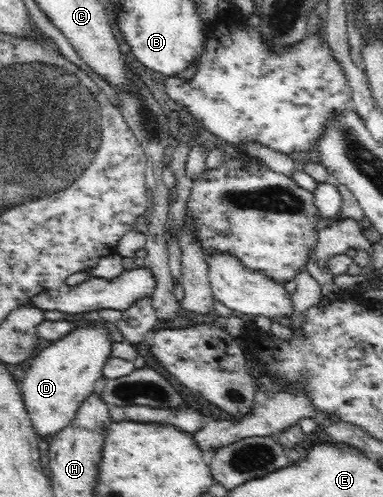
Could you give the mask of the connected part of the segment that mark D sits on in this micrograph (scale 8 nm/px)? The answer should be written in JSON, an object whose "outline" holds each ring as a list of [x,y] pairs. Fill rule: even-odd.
{"outline":[[[80,327],[52,342],[29,360],[30,370],[20,382],[20,390],[32,427],[40,438],[70,426],[79,403],[88,394],[99,393],[105,378],[102,368],[112,358],[112,342],[115,342],[114,338],[105,327]]]}

